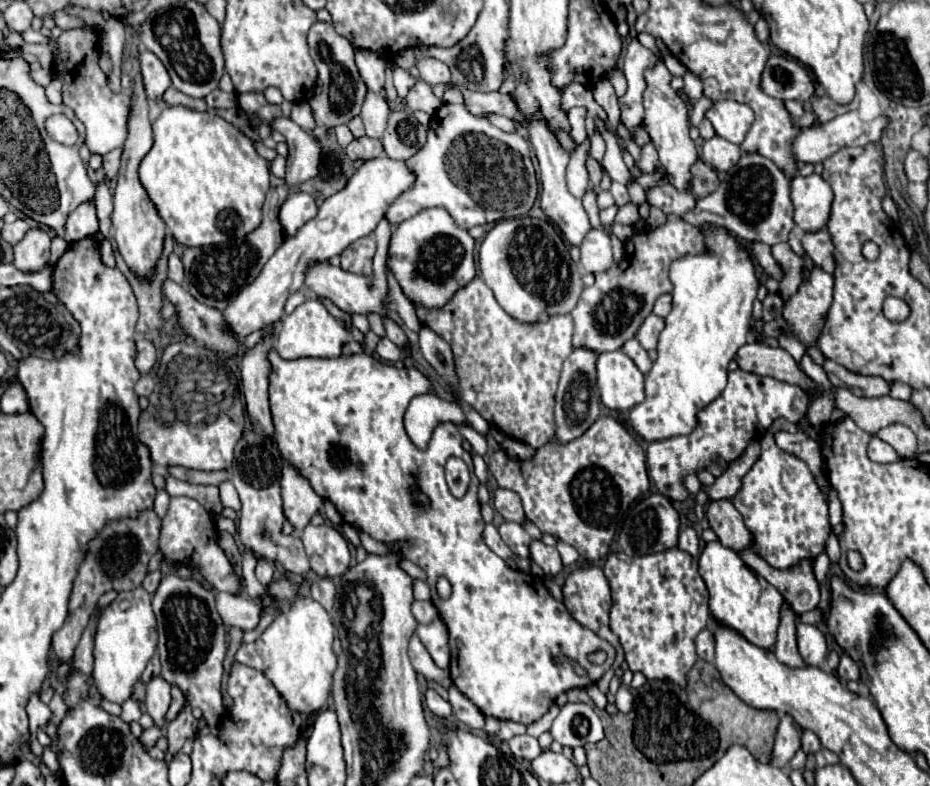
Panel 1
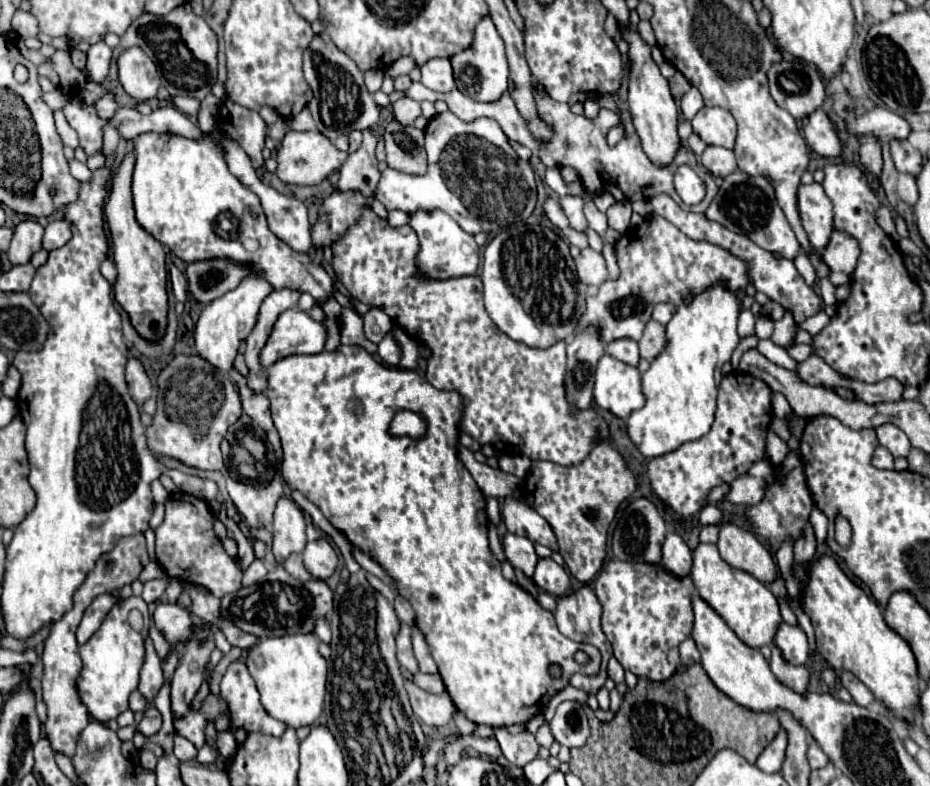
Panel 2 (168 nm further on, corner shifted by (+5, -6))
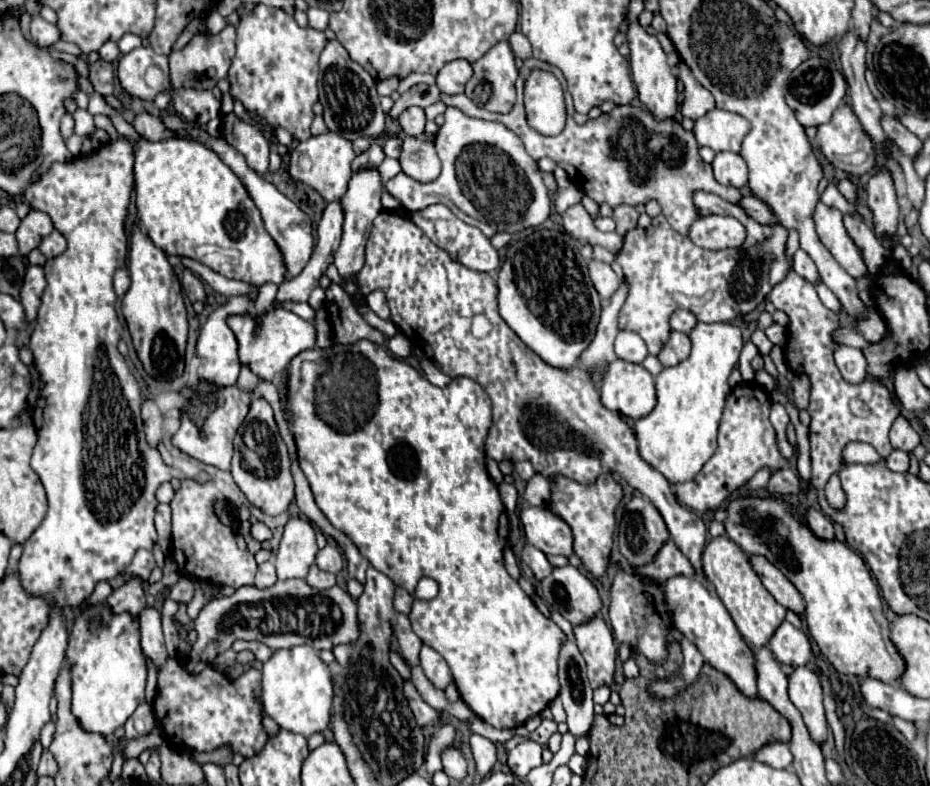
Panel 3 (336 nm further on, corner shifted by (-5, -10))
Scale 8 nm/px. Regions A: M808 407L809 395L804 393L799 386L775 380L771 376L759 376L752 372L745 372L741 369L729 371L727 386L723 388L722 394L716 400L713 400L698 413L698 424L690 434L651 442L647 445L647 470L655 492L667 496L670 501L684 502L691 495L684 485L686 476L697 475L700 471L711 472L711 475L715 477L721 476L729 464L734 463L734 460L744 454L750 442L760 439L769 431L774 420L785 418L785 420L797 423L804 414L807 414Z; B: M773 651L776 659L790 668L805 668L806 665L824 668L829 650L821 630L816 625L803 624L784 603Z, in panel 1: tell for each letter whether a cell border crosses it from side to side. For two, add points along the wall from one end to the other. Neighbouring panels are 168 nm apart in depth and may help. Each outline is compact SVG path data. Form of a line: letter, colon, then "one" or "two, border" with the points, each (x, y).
A: one
B: two, border (798, 620), (795, 623), (797, 649), (799, 655), (807, 664)

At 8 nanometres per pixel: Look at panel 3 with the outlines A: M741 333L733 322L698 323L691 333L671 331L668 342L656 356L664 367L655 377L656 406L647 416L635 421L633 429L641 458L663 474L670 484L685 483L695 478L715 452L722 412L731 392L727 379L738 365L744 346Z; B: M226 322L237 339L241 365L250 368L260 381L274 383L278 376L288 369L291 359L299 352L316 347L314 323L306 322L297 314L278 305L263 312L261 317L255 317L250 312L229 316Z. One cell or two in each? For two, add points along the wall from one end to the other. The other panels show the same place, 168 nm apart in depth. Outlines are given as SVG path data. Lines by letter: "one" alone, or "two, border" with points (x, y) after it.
A: two, border (689, 333), (691, 349), (688, 355), (675, 365), (664, 367)
B: one

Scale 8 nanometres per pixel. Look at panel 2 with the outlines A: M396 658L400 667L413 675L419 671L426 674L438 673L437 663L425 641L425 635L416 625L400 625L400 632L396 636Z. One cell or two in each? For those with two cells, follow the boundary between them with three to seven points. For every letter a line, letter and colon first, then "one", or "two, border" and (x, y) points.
A: two, border (412, 627), (411, 649), (420, 670)

